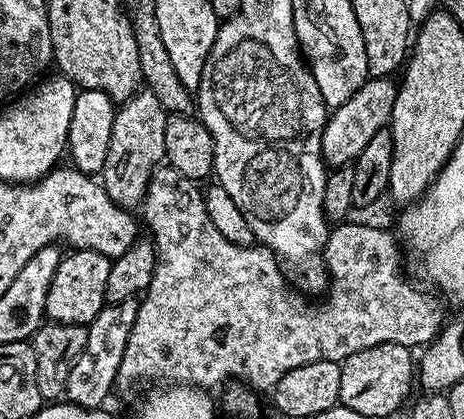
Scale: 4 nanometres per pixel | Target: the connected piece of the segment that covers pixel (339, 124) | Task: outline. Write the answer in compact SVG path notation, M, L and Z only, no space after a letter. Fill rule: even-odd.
M388 76L369 77L358 88L358 92L354 92L354 96L346 100L346 104L335 107L329 113L320 141L320 150L324 153L324 161L329 167L344 165L347 167L355 162L362 148L366 148L366 143L391 123L397 88L397 83L392 81L393 79Z

